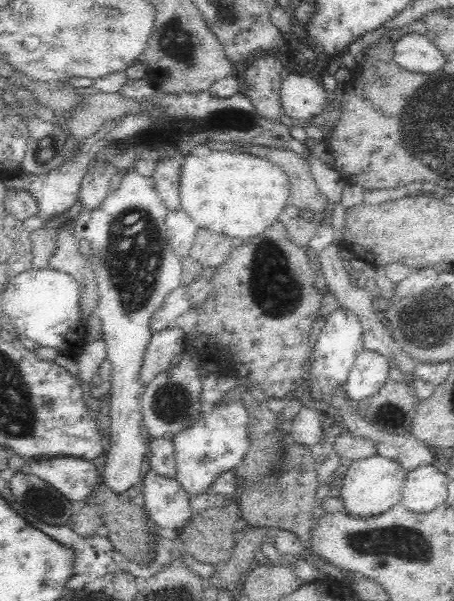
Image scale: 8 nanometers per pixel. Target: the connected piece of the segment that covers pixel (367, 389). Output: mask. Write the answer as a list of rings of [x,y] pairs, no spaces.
[[[364,350],[353,363],[343,385],[344,391],[353,405],[365,402],[365,399],[383,389],[388,380],[391,364],[377,351]]]

